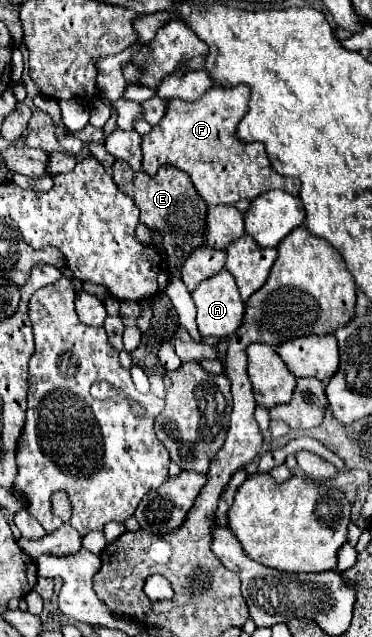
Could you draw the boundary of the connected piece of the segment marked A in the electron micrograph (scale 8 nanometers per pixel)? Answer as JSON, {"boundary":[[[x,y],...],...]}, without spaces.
{"boundary":[[[225,268],[213,278],[203,280],[191,296],[197,304],[197,326],[201,336],[227,338],[241,326],[245,304],[235,278]]]}

